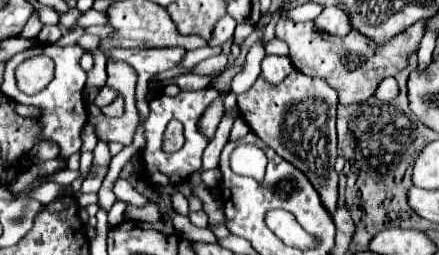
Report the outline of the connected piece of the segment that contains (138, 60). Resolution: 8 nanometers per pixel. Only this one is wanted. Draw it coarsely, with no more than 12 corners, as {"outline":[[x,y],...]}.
{"outline":[[109,48],[103,54],[127,62],[139,74],[137,108],[141,122],[149,114],[149,80],[175,66],[183,48],[149,50]]}

